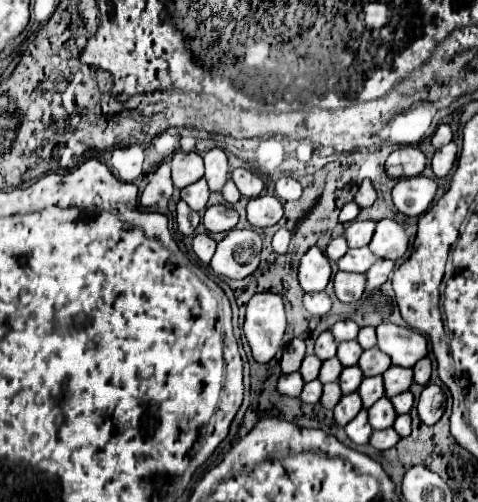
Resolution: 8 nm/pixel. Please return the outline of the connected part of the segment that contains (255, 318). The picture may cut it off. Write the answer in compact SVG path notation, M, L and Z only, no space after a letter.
M256 293L246 305L244 335L250 343L252 357L260 363L268 363L282 345L286 331L284 303L278 293Z

